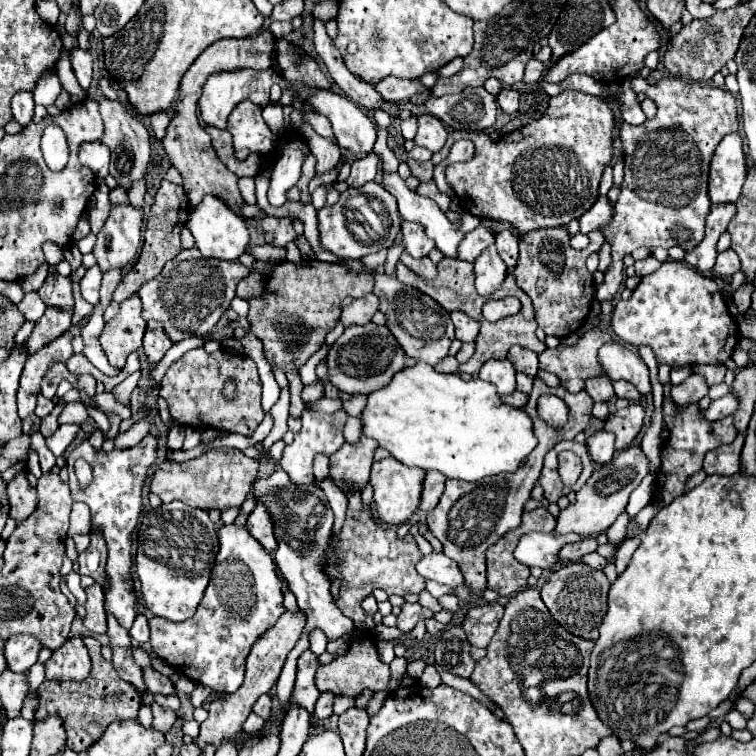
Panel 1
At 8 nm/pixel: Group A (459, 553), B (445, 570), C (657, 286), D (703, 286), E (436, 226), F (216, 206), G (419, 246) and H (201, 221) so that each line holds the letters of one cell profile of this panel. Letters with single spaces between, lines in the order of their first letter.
A
B
C D
E
F H
G

